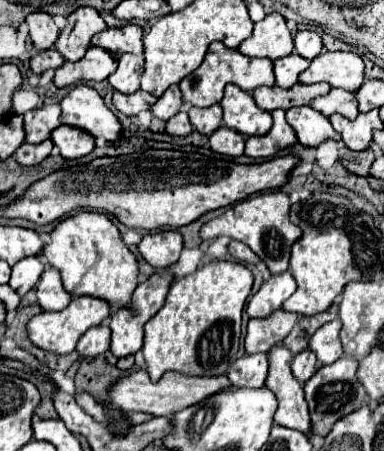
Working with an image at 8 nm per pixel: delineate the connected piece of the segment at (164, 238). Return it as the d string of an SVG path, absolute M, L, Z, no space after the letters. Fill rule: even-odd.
M158 231L142 237L138 245L142 257L156 269L172 267L182 251L182 235L178 231Z

